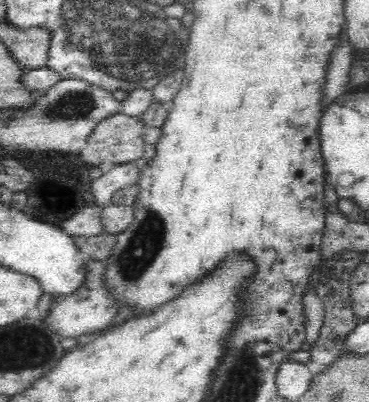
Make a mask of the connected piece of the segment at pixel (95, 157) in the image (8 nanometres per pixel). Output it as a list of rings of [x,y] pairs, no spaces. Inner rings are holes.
[[[122,112],[105,118],[92,130],[86,146],[80,150],[83,160],[97,167],[104,161],[114,165],[142,158],[145,124],[140,117]]]

